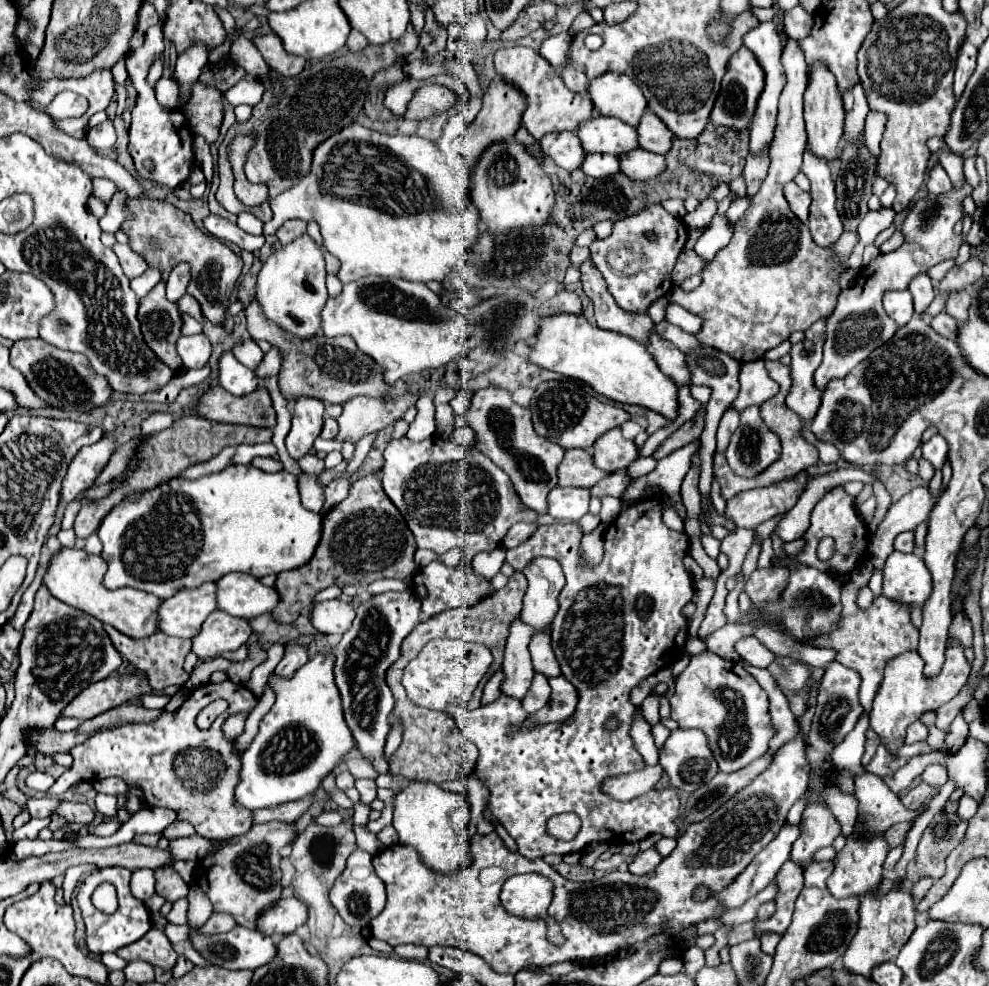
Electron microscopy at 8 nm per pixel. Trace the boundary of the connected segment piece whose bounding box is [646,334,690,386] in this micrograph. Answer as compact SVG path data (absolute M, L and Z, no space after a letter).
M652 334L646 350L654 356L660 370L666 376L670 376L676 386L690 386L690 370L686 370L684 352L680 352L672 342L662 340L656 334Z

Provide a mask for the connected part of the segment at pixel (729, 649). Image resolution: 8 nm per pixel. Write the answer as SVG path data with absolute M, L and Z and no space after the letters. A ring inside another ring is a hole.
M724 626L706 638L706 646L710 652L718 654L720 658L738 662L734 644L736 644L736 640L740 640L742 636L748 636L748 634L752 634L750 626Z

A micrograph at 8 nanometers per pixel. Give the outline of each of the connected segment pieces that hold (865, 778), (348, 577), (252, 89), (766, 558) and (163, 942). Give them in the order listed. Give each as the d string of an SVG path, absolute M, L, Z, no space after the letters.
M858 774L854 776L854 794L858 798L858 816L862 818L862 828L868 836L886 832L892 824L904 822L904 820L916 820L926 810L910 810L906 808L900 798L888 788L888 784L870 774Z
M364 476L350 486L348 498L324 516L322 538L312 560L300 568L278 574L274 586L278 592L278 606L270 614L278 624L292 624L302 610L310 608L314 596L328 586L368 586L380 578L412 580L416 574L414 552L414 534L384 494L378 476Z
M246 74L246 78L242 78L242 82L234 84L234 86L224 94L224 98L226 98L232 106L238 106L238 104L256 106L256 104L262 100L262 94L264 94L262 80L256 78L256 76L252 76L252 74Z
M767 538L763 540L764 542L762 543L762 552L758 558L758 564L757 568L758 569L765 569L769 568L772 563L773 563L773 547L772 547L772 540L770 538Z
M150 928L146 932L146 938L140 938L138 942L118 950L116 954L128 962L130 960L144 960L144 962L148 962L152 966L160 966L164 970L170 970L178 958L170 940L158 928Z

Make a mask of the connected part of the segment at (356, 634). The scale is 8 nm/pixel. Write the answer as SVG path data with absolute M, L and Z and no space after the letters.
M414 590L404 592L384 592L376 594L370 600L362 602L356 608L356 618L350 630L342 636L340 644L336 646L336 686L342 696L344 718L354 736L356 748L360 750L362 758L368 760L378 774L390 774L392 778L400 780L404 786L410 780L392 774L388 760L384 756L386 736L390 732L388 716L394 708L394 696L384 682L384 674L392 662L400 656L400 642L412 632L412 628L420 622L420 604Z

